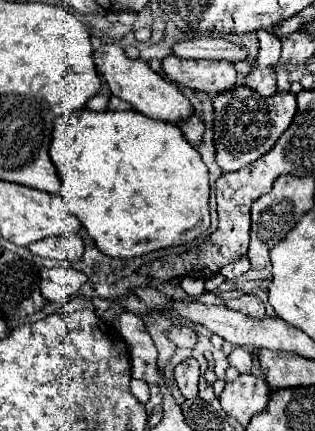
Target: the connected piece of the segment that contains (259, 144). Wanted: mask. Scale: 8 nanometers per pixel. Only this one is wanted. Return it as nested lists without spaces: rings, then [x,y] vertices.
[[[241,86],[233,92],[223,92],[213,98],[215,108],[215,148],[217,148],[217,164],[223,172],[235,172],[263,154],[267,154],[279,136],[289,128],[293,116],[297,112],[295,94],[277,90],[275,96],[261,96],[255,90]]]

